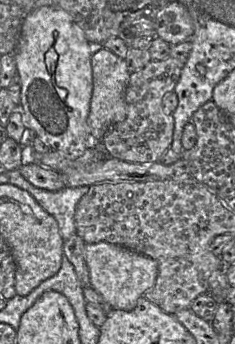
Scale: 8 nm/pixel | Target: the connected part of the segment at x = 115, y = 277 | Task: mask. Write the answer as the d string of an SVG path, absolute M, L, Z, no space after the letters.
M105 241L86 244L85 259L92 286L113 309L133 310L139 298L151 289L158 275L157 262L141 253Z

